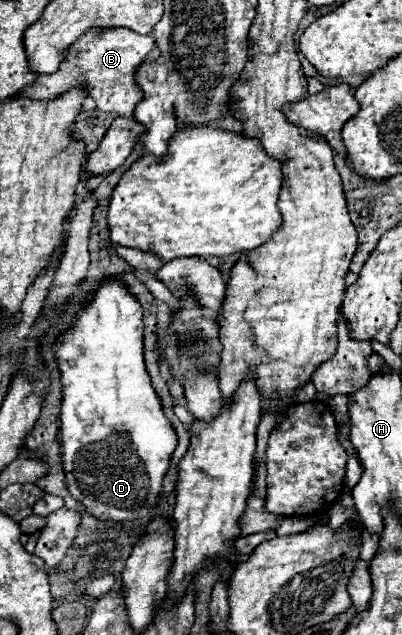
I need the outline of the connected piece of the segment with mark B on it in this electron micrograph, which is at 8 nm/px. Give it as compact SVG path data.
M110 28L106 32L88 32L82 40L70 46L66 60L60 64L56 74L38 76L32 86L22 90L24 98L32 100L54 100L72 88L86 88L86 100L90 112L80 112L74 120L74 140L84 140L86 154L94 152L102 142L112 120L118 116L132 116L138 100L142 100L142 90L134 82L134 72L140 62L154 48L152 36L138 36L136 32L124 28Z

